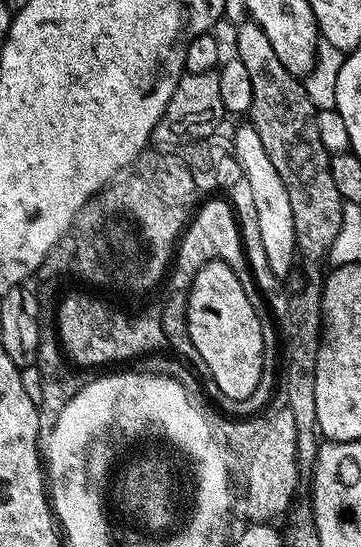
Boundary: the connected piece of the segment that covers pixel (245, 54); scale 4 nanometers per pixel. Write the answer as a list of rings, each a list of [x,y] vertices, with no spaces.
[[[253,22],[239,23],[238,37],[234,40],[236,58],[244,62],[252,82],[252,106],[248,113],[249,123],[253,124],[256,134],[260,134],[260,142],[264,142],[264,150],[268,150],[268,158],[272,158],[272,166],[276,166],[276,174],[288,189],[288,199],[292,201],[294,211],[294,225],[296,226],[296,242],[298,243],[298,256],[306,264],[306,276],[310,281],[303,292],[289,297],[286,313],[280,317],[280,372],[286,375],[286,400],[285,407],[292,410],[292,418],[296,418],[296,450],[298,462],[303,469],[310,470],[318,459],[320,447],[320,433],[316,422],[316,386],[314,385],[314,371],[316,370],[316,354],[318,343],[322,341],[322,285],[324,283],[324,270],[318,263],[325,261],[330,255],[330,247],[340,231],[343,201],[340,190],[332,183],[332,170],[330,169],[331,153],[326,151],[324,142],[320,142],[318,117],[312,101],[306,93],[305,83],[299,77],[288,74],[284,66],[280,66],[280,58],[276,58],[276,50],[272,50],[272,42],[260,30],[260,26]]]

